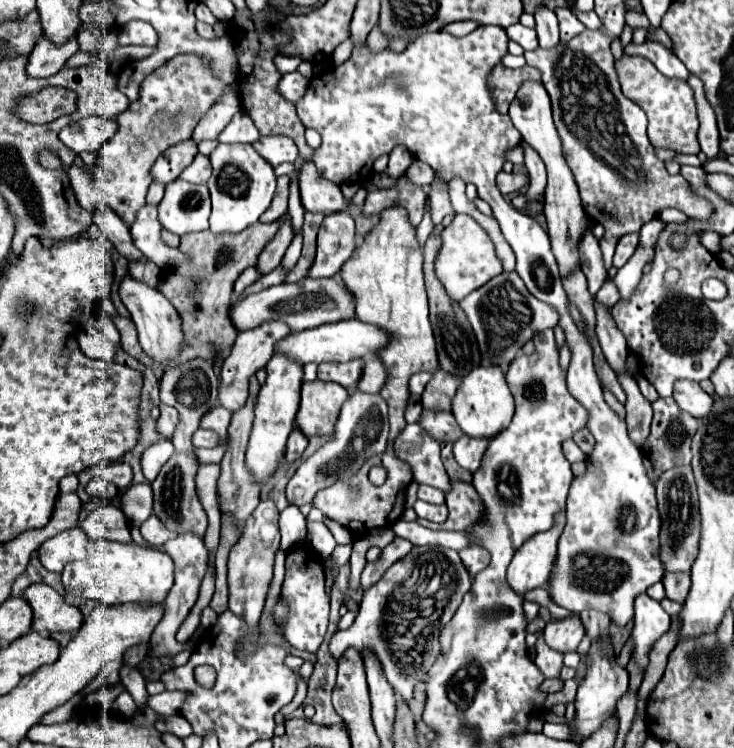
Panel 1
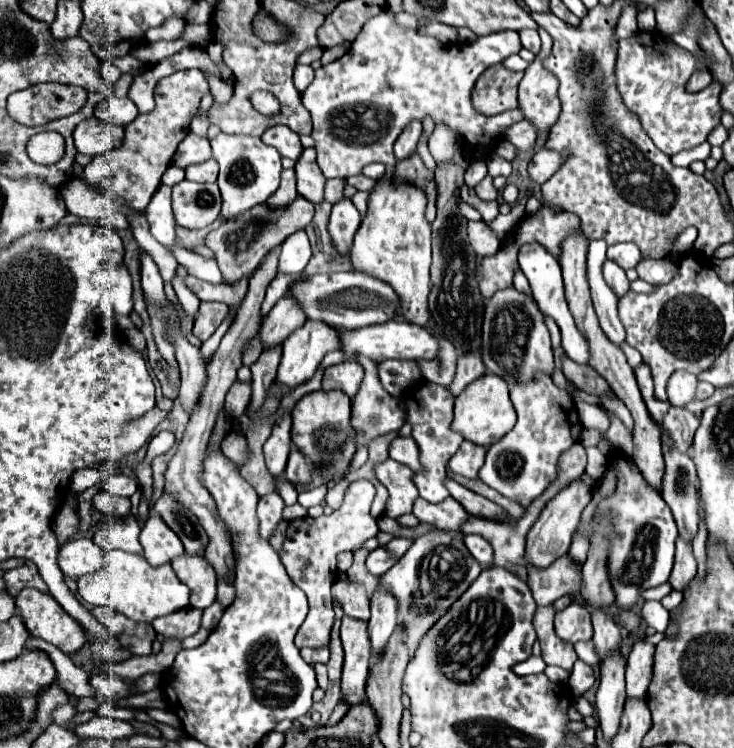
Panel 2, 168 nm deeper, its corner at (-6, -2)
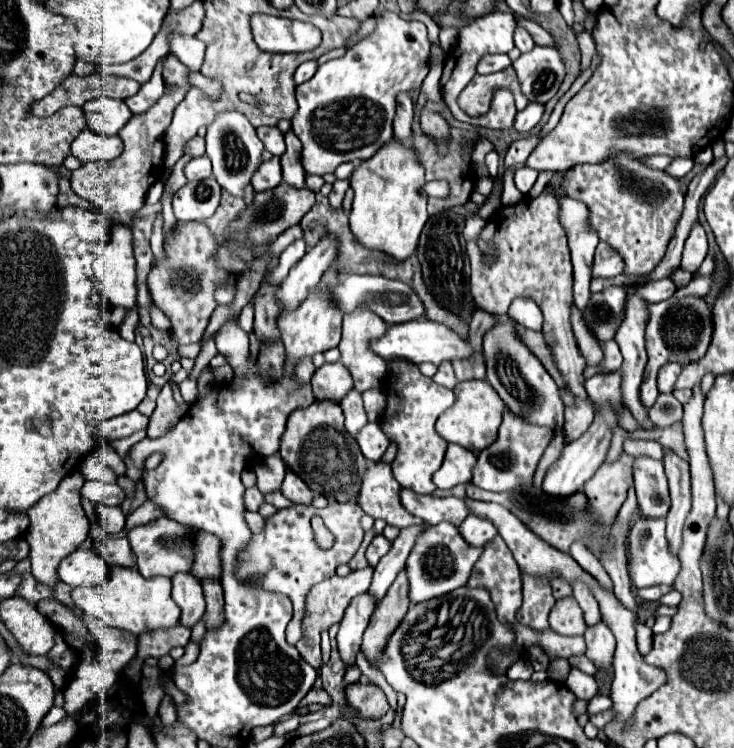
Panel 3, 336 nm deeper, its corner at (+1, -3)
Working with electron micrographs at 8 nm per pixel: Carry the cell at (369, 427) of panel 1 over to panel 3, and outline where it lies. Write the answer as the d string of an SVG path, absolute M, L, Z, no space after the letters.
M359 306L353 312L349 312L349 314L343 316L343 338L339 342L341 362L351 372L351 376L355 380L355 388L359 392L365 392L369 388L379 388L383 384L381 378L387 376L387 362L371 350L371 342L377 340L377 338L381 338L385 332L387 332L387 322L383 322L367 306Z

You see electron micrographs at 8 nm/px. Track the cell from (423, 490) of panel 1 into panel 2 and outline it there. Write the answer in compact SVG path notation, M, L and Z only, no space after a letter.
M422 383L404 401L406 401L406 409L408 409L408 421L412 423L412 437L416 439L416 443L420 447L420 459L422 459L422 465L426 467L426 471L422 475L414 477L416 487L418 487L422 499L426 499L430 503L442 503L450 495L446 491L446 487L444 487L446 463L458 451L460 443L464 441L458 431L450 429L452 409L454 409L454 397L442 385Z

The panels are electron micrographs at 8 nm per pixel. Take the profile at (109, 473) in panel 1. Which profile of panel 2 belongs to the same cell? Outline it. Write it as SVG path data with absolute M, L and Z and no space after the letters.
M114 473L106 483L104 489L112 495L120 495L120 497L132 497L138 491L138 481L128 475L128 473Z

